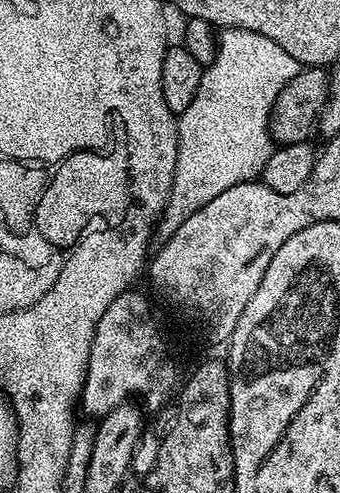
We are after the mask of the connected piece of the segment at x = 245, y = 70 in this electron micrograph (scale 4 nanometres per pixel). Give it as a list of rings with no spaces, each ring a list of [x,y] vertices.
[[[224,27],[218,32],[212,61],[204,66],[197,93],[177,119],[176,169],[172,187],[157,219],[157,235],[160,240],[167,240],[173,233],[177,233],[177,229],[190,215],[213,197],[225,193],[225,189],[252,182],[262,172],[273,150],[269,130],[271,110],[281,89],[285,89],[289,81],[293,81],[300,69],[301,64],[289,57],[289,53],[285,53],[285,49],[277,45],[277,41],[269,41],[269,37],[261,37],[261,33],[253,33],[241,27]]]

